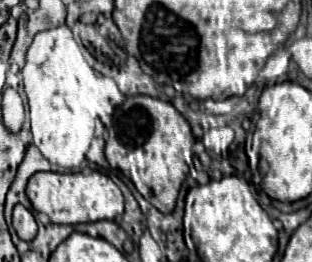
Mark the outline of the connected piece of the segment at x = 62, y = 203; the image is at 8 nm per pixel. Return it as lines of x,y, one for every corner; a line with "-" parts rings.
99,170
59,174
59,172
37,172
29,178
27,196
33,208
47,214
55,224
81,224
97,220
119,220
123,214
123,194
119,186

